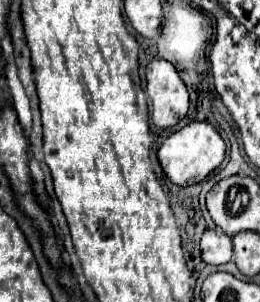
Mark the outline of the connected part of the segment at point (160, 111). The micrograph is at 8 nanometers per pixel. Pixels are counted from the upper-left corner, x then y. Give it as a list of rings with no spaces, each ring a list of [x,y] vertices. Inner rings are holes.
[[[152,60],[146,66],[146,94],[152,100],[156,128],[176,126],[188,112],[188,90],[176,68],[166,60]]]

